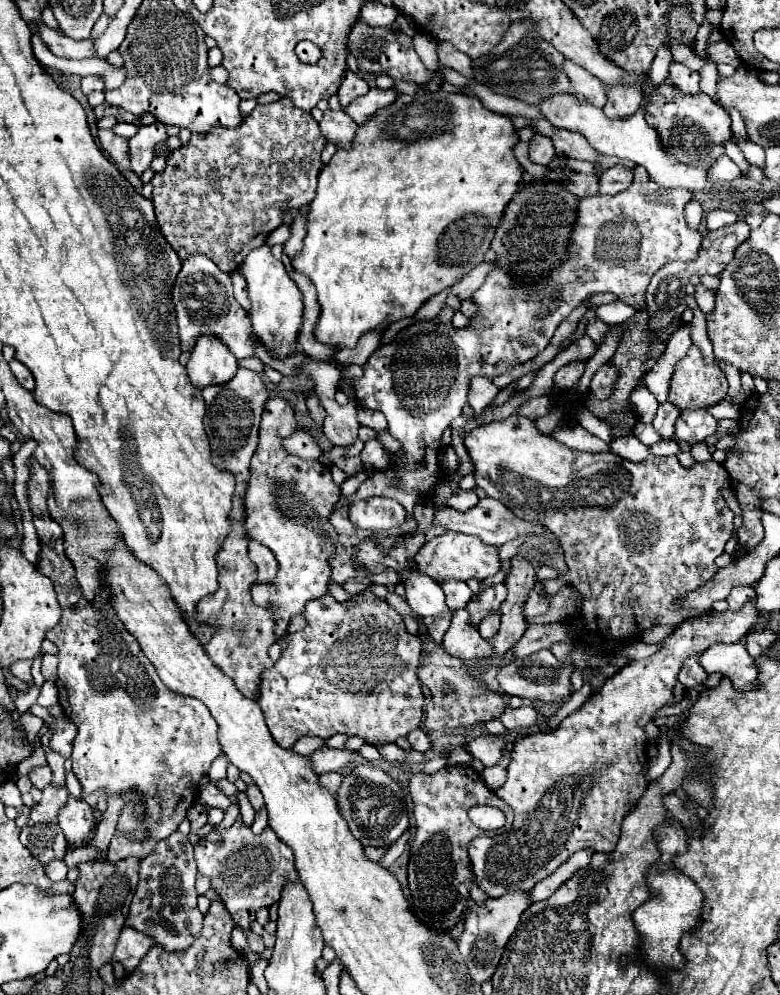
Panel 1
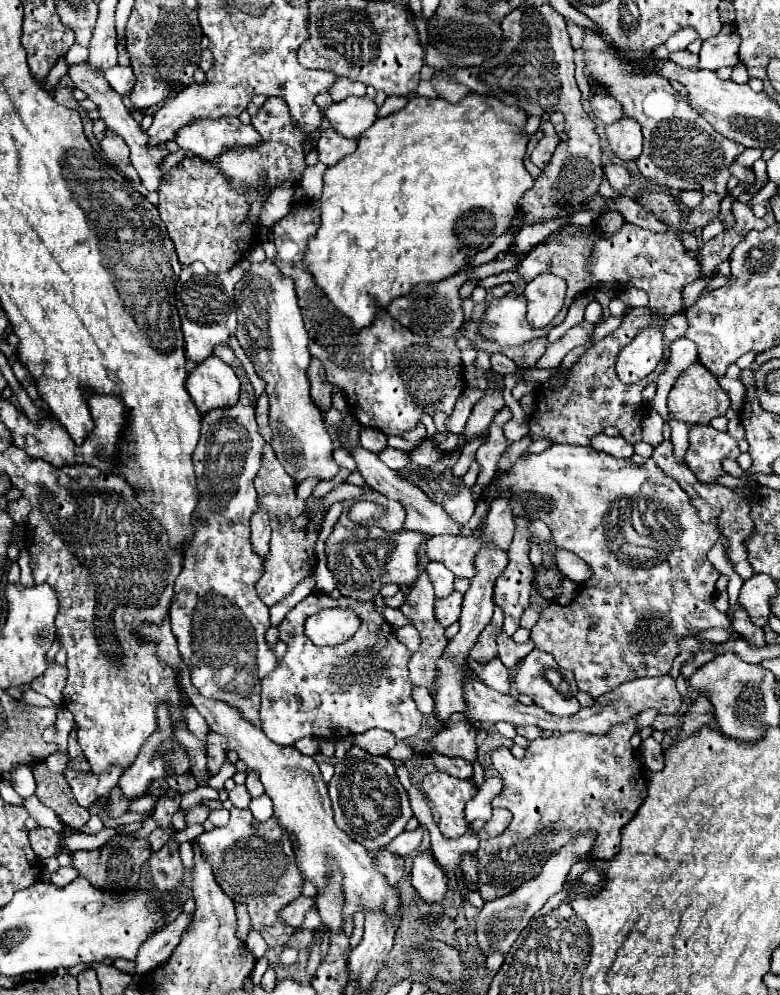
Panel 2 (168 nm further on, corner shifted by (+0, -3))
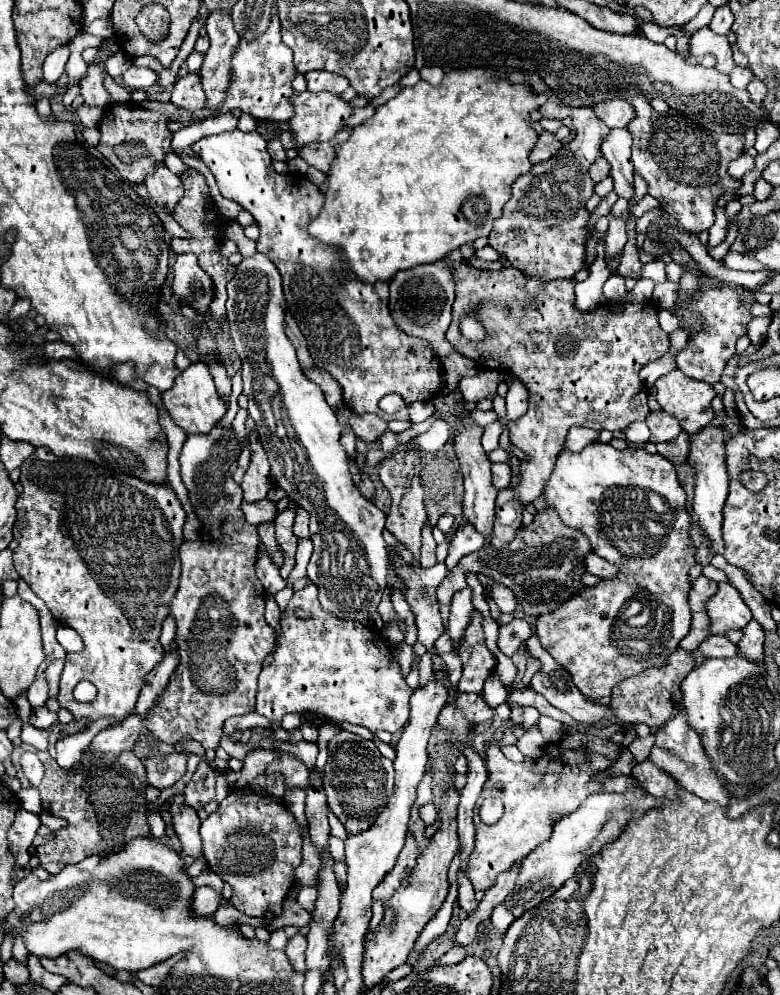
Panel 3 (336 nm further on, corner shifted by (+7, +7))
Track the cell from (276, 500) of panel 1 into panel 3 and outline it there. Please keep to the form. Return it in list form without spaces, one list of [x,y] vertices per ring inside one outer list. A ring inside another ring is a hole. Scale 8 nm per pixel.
[[[263,543],[259,545],[259,557],[257,557],[255,569],[257,569],[257,579],[261,581],[261,585],[265,587],[265,591],[269,595],[275,595],[277,591],[281,591],[287,585],[285,579],[279,575],[279,565],[273,563],[273,559]]]

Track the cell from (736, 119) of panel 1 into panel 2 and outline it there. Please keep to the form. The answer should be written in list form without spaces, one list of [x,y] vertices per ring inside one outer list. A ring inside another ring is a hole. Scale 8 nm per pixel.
[[[746,149],[736,161],[738,161],[740,165],[744,165],[744,167],[752,167],[754,161],[760,159],[760,157],[762,157],[762,151],[760,151],[760,149]]]

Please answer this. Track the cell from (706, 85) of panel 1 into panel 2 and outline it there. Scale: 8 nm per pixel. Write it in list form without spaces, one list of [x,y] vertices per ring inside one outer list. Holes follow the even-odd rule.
[[[724,25],[716,37],[702,43],[698,67],[708,71],[716,71],[720,67],[734,67],[738,65],[738,47],[740,35],[736,25]]]

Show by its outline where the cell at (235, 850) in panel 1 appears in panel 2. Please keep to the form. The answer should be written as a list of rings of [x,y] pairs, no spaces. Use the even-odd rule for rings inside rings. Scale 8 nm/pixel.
[[[232,807],[228,825],[216,827],[214,831],[204,831],[198,837],[198,843],[214,867],[216,883],[232,901],[246,903],[252,927],[264,937],[264,941],[270,947],[286,945],[296,929],[280,919],[280,911],[302,895],[304,879],[300,875],[298,863],[294,861],[294,843],[290,833],[280,827],[278,819],[272,817],[270,821],[260,823],[252,817],[250,809]]]

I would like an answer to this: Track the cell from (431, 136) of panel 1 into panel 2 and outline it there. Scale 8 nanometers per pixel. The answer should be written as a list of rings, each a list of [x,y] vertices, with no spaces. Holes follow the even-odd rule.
[[[468,93],[460,103],[448,103],[446,99],[418,99],[412,97],[404,109],[376,119],[376,123],[362,133],[358,139],[358,151],[352,155],[346,155],[340,159],[334,167],[328,167],[324,173],[324,195],[320,199],[320,211],[322,211],[322,225],[314,237],[310,237],[308,251],[304,257],[304,265],[314,275],[316,283],[324,289],[328,299],[338,307],[338,311],[354,321],[356,329],[364,329],[374,321],[374,315],[378,307],[388,307],[398,295],[410,293],[410,289],[418,283],[434,283],[442,281],[454,273],[458,273],[466,263],[478,253],[488,249],[496,237],[504,233],[512,225],[510,221],[516,217],[516,203],[522,197],[524,191],[528,191],[534,185],[532,175],[524,167],[526,157],[526,145],[528,145],[528,133],[524,129],[526,125],[526,111],[516,105],[506,105],[498,97]]]

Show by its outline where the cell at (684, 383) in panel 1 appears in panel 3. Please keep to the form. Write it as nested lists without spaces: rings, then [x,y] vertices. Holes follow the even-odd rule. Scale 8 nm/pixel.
[[[675,369],[657,379],[655,387],[661,409],[675,417],[685,433],[695,435],[713,421],[711,399],[715,397],[715,389],[705,381],[695,381],[681,369]]]

